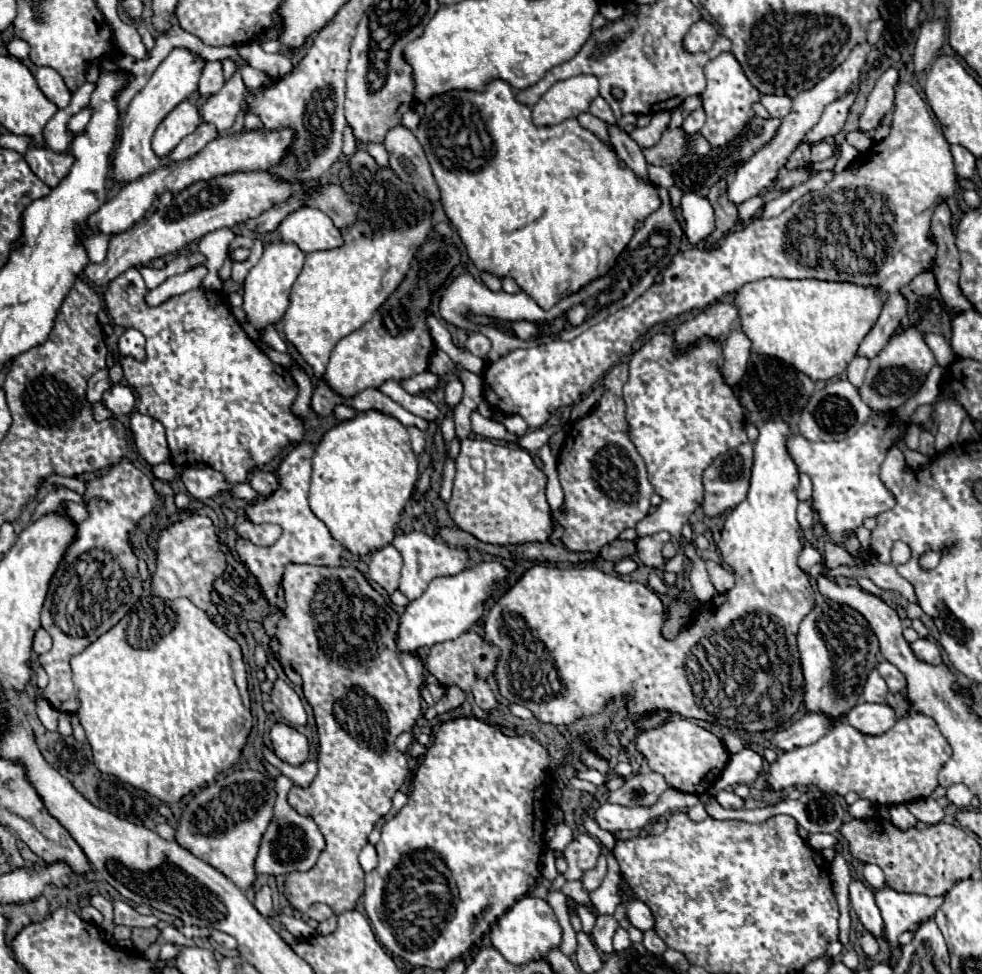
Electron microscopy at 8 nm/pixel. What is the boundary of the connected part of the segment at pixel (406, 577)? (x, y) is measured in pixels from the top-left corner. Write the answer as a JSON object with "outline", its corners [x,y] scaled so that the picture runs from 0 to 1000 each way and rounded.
{"outline":[[[418,545],[413,549],[405,549],[399,560],[407,566],[409,574],[411,574],[411,580],[409,580],[409,590],[407,590],[407,607],[418,615],[426,615],[426,611],[430,611],[436,603],[436,599],[442,594],[442,592],[454,592],[454,590],[464,590],[466,586],[473,584],[475,580],[475,566],[468,566],[468,564],[460,564],[460,562],[454,562],[452,557],[436,551],[434,547],[426,547],[426,545]]]}

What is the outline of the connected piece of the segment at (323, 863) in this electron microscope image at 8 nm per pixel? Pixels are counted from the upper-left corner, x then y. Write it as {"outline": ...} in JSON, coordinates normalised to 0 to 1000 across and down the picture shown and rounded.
{"outline":[[[293,580],[291,588],[289,588],[289,611],[291,611],[291,627],[289,633],[283,638],[281,644],[281,656],[285,660],[285,681],[287,683],[297,683],[305,693],[308,693],[308,707],[310,707],[310,716],[312,720],[318,724],[320,728],[320,736],[322,736],[322,746],[324,746],[324,759],[326,759],[326,769],[324,769],[324,796],[320,798],[320,802],[316,804],[316,808],[297,808],[293,814],[293,824],[297,831],[301,831],[305,837],[318,839],[320,845],[324,847],[326,855],[332,861],[332,870],[328,872],[328,878],[324,880],[324,886],[316,892],[316,894],[297,894],[291,898],[289,905],[289,921],[293,925],[293,929],[305,937],[312,937],[316,933],[316,929],[320,927],[330,927],[334,929],[342,939],[350,937],[350,935],[360,935],[365,923],[371,919],[371,894],[365,886],[365,876],[367,872],[375,866],[375,857],[379,853],[379,849],[397,833],[399,829],[399,818],[401,814],[409,808],[409,804],[415,798],[415,775],[403,769],[403,757],[411,751],[418,751],[424,742],[424,738],[428,736],[430,730],[430,716],[428,716],[428,705],[432,701],[432,693],[430,693],[430,679],[424,672],[415,672],[415,670],[403,670],[403,646],[405,646],[405,631],[399,627],[397,621],[393,621],[393,617],[377,603],[377,599],[371,594],[369,588],[365,588],[363,584],[352,584],[352,582],[320,582],[320,580]]]}

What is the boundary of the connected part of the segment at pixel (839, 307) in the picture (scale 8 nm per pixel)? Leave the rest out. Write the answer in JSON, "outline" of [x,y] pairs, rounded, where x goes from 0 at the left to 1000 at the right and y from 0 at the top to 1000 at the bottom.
{"outline":[[[774,286],[760,291],[747,307],[754,317],[754,336],[766,350],[766,360],[782,367],[792,367],[813,381],[821,383],[827,391],[843,391],[862,381],[864,373],[870,369],[870,362],[876,350],[894,330],[894,323],[900,315],[900,307],[892,295],[878,295],[862,289],[833,289],[833,286]]]}

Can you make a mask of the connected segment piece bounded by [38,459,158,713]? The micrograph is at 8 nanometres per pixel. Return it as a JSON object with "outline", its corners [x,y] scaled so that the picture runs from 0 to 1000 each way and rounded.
{"outline":[[[130,471],[112,479],[108,488],[86,494],[86,498],[88,504],[84,510],[86,521],[90,523],[90,533],[77,539],[75,555],[67,564],[67,572],[63,572],[63,578],[51,597],[43,623],[43,644],[51,650],[55,662],[49,670],[41,672],[41,683],[51,699],[39,714],[51,720],[55,728],[71,732],[79,728],[71,675],[86,668],[100,654],[102,648],[98,646],[102,644],[98,642],[108,642],[108,646],[116,644],[145,611],[145,594],[141,588],[141,574],[132,564],[132,547],[147,529],[155,527],[161,514],[155,494]]]}

